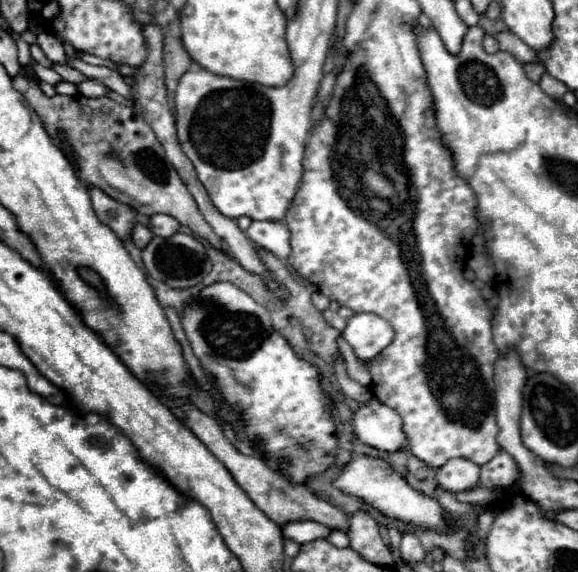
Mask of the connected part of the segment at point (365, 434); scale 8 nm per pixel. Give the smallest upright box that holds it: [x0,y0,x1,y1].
[354,397,404,453]

